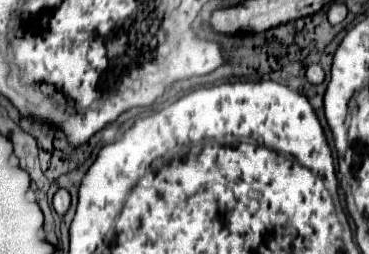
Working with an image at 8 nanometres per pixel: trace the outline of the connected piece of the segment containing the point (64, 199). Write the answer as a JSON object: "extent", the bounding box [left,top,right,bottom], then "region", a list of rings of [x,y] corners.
{"extent":[53,189,71,215],"region":[[[57,189],[57,193],[53,195],[53,207],[55,207],[55,211],[59,215],[63,215],[69,209],[69,203],[71,203],[69,191],[67,189]]]}

